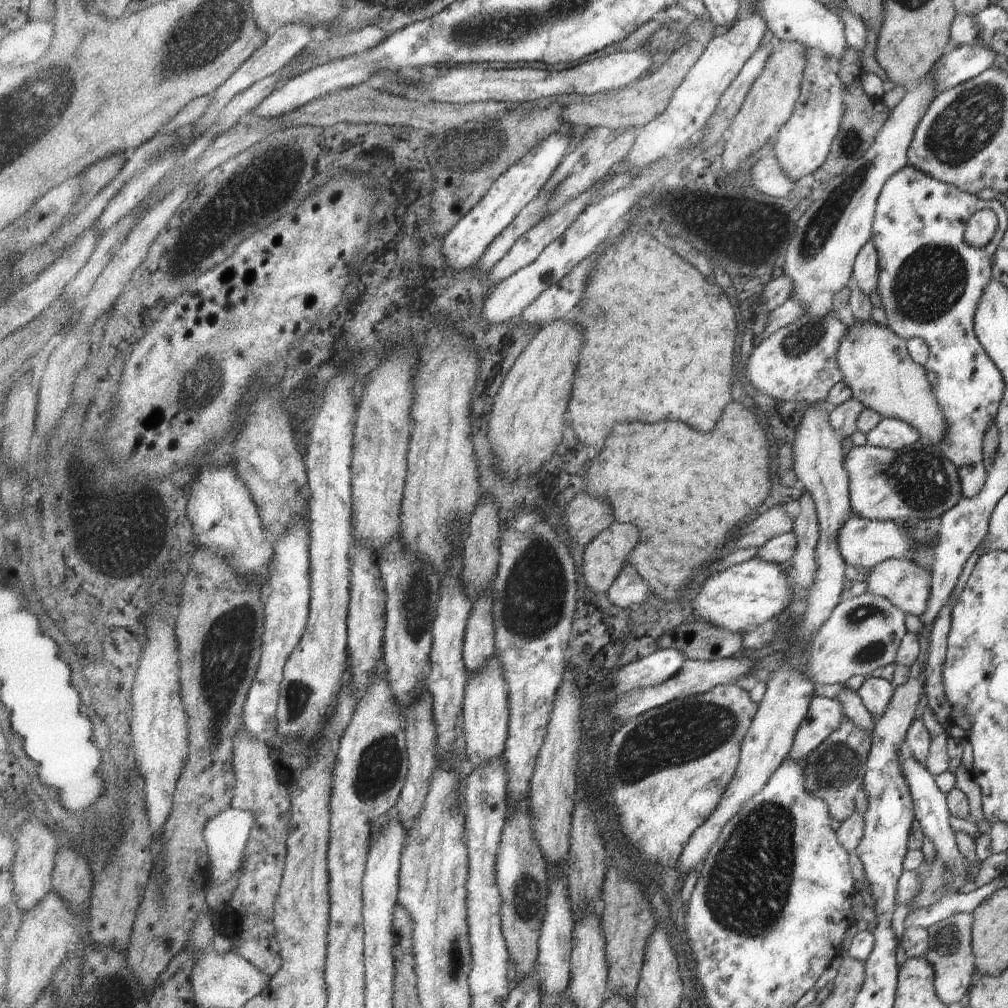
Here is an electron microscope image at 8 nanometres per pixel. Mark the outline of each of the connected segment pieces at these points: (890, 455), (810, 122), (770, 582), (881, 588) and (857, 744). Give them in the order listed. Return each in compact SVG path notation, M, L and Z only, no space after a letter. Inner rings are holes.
M915 441L894 451L865 444L851 447L844 458L850 510L864 519L935 520L963 498L955 467L933 445Z
M817 49L806 54L800 96L796 100L788 122L777 131L777 140L770 151L776 156L777 164L793 183L801 176L818 174L824 160L828 158L829 147L840 128L844 111L842 84L835 73L834 64Z
M753 557L715 573L703 582L700 592L692 602L692 617L722 629L747 633L784 611L790 604L791 595L792 589L788 585L783 566Z
M887 559L876 564L865 578L866 592L886 598L893 606L905 614L921 616L924 614L930 589L930 574L911 560Z
M846 716L841 717L838 727L805 758L803 779L807 791L824 801L828 815L839 822L847 820L854 812L854 798L862 789L870 740L864 730L857 728Z

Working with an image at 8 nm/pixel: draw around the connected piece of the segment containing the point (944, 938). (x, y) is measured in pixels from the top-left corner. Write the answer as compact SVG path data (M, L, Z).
M957 913L928 926L927 948L922 958L933 969L933 988L938 999L947 1006L959 1003L971 984L971 974L974 973L974 954L972 952L971 913Z

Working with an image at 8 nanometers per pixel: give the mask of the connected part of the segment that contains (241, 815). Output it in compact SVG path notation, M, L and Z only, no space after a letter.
M235 808L221 811L206 824L204 837L210 854L210 883L223 884L239 872L245 843L251 836L254 824L253 813Z

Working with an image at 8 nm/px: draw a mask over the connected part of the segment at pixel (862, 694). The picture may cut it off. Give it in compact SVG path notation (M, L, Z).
M865 677L864 682L856 690L867 712L875 714L877 718L885 710L894 687L890 681L878 677Z

